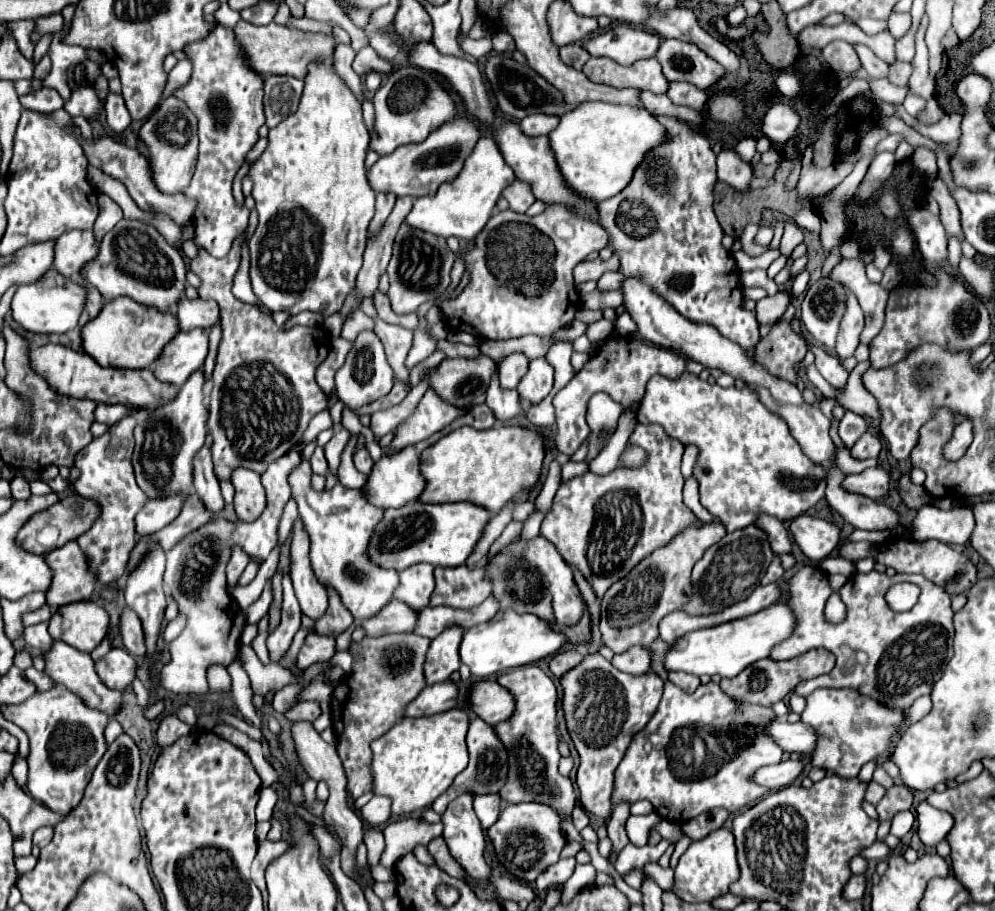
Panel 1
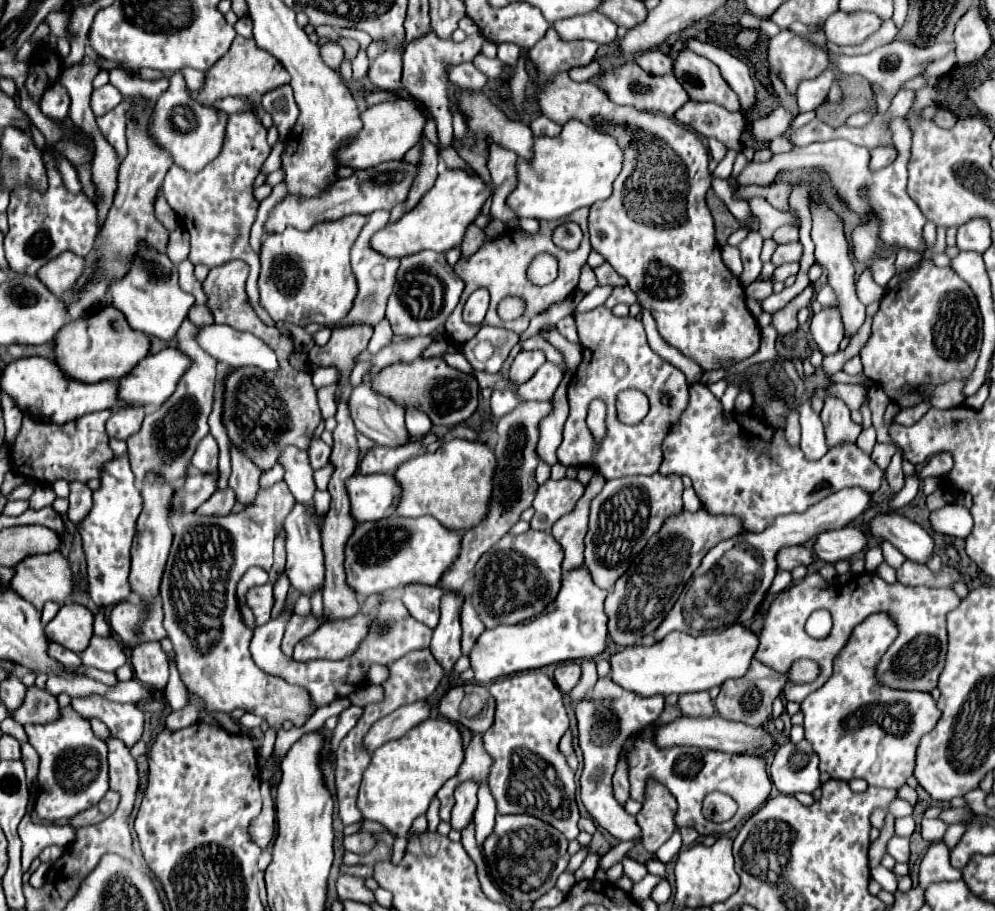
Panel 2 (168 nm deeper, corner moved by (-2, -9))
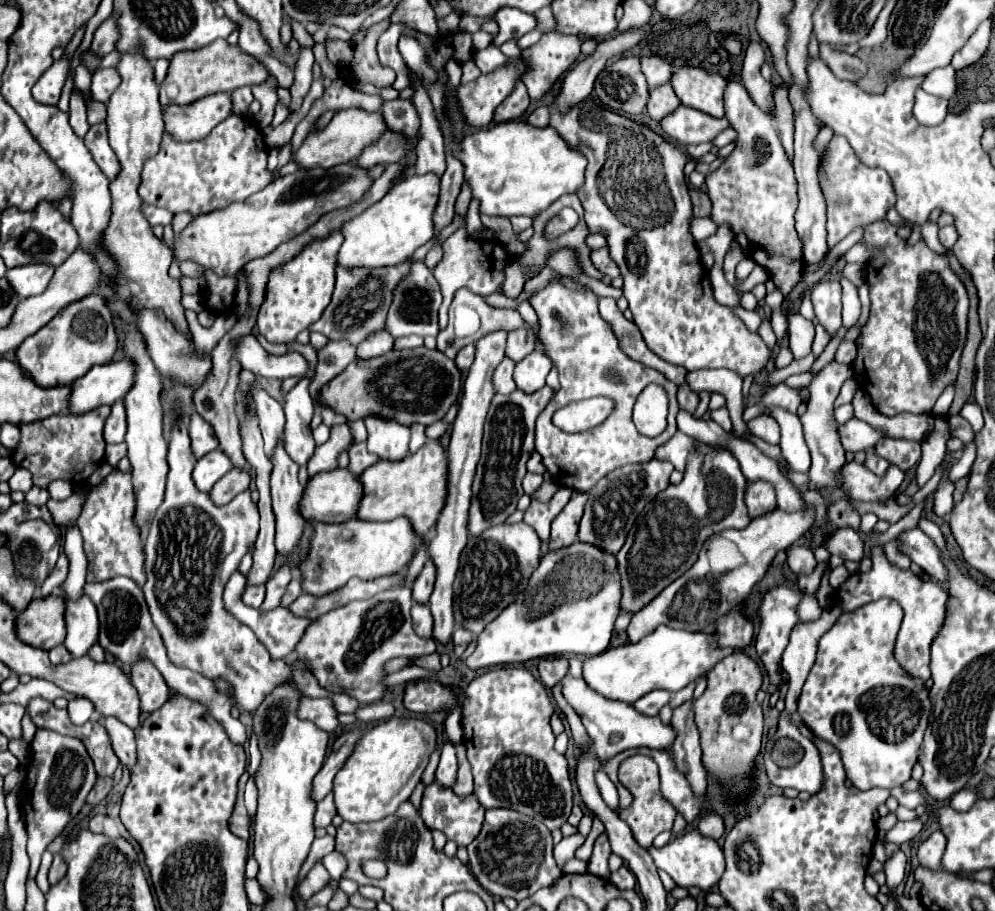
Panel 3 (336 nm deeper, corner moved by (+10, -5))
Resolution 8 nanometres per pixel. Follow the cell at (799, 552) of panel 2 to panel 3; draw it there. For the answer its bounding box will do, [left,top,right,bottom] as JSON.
[786,545,816,573]

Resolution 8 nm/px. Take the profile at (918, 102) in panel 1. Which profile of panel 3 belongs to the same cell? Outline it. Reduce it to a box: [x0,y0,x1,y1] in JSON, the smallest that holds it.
[938,225,958,247]

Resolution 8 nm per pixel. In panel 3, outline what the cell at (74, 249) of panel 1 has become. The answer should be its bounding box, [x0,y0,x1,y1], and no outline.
[6,263,56,297]

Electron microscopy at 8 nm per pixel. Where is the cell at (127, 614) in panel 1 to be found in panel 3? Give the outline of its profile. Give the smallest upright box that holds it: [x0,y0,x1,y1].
[130,657,168,713]

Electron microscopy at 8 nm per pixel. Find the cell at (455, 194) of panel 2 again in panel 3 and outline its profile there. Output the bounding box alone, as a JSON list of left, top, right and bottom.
[338,173,440,267]

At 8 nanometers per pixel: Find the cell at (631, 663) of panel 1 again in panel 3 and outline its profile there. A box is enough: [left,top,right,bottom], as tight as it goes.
[584,625,732,705]

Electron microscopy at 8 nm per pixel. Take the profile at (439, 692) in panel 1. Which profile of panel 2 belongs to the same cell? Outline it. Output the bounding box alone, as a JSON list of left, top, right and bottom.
[362,701,430,753]

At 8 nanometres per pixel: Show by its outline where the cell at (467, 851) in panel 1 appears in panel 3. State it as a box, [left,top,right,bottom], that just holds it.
[436,743,458,787]

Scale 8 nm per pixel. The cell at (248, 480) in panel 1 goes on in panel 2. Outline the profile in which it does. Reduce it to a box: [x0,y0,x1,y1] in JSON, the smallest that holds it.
[228,443,262,505]

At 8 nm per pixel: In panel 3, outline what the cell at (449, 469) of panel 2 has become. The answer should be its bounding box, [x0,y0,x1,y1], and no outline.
[358,441,448,535]

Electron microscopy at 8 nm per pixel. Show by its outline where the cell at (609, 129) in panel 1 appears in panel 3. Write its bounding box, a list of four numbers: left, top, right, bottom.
[454,121,588,217]

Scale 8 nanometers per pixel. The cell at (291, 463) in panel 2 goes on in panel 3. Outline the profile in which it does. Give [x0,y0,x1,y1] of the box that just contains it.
[254,391,284,459]

